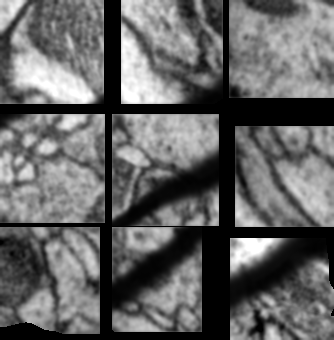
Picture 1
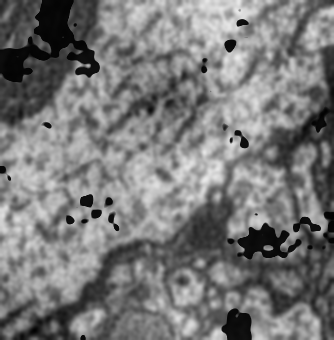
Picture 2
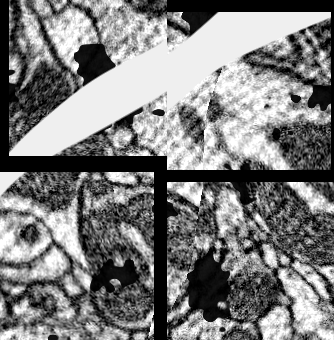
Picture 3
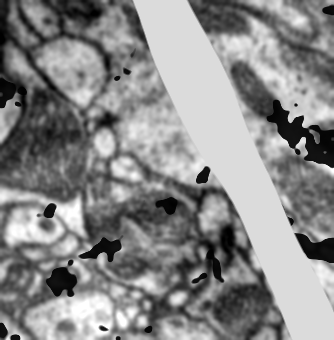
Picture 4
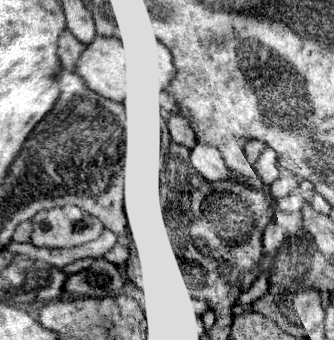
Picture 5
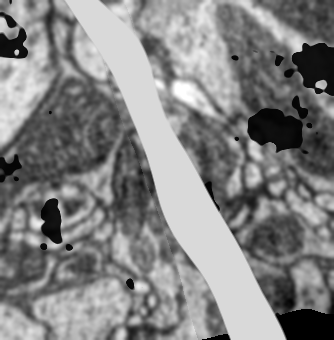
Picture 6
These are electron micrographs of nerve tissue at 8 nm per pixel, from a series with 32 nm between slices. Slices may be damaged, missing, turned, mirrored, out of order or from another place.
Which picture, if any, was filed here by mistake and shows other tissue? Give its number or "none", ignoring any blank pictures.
2

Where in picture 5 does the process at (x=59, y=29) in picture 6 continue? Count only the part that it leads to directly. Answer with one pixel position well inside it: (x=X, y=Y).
(x=71, y=51)

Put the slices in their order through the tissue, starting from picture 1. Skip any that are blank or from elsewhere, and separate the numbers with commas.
1, 3, 4, 5, 6

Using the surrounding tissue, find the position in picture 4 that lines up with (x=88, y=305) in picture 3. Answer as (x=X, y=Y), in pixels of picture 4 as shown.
(x=96, y=267)

